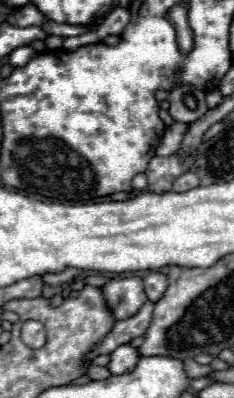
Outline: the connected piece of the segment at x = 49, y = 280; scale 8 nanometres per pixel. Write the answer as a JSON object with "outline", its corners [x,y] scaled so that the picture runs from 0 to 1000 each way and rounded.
{"outline":[[[295,671],[295,676],[278,676],[278,681],[261,681],[261,686],[235,686],[235,691],[184,691],[184,711],[244,721],[244,716],[269,716],[269,711],[312,706],[329,691],[338,691],[338,676]]]}

